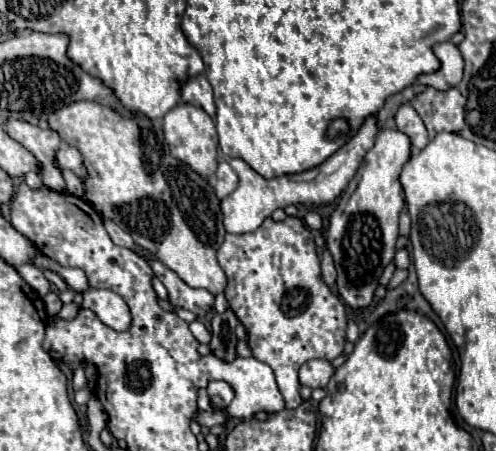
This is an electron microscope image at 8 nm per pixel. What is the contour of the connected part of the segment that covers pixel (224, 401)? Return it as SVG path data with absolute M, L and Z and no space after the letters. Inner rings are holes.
M221 380L209 382L207 392L209 392L209 398L211 398L213 406L219 408L219 410L225 410L229 406L229 402L233 400L233 396L235 396L233 388L227 382L221 382Z

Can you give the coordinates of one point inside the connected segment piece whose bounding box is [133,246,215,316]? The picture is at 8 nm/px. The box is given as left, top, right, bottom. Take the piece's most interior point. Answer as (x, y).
(198, 300)

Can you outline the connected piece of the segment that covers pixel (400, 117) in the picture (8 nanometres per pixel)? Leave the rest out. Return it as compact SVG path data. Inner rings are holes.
M403 104L397 114L395 114L395 122L397 122L397 130L405 132L411 138L413 148L421 150L429 144L429 136L427 136L427 128L421 120L421 116L417 116L415 108L411 104Z

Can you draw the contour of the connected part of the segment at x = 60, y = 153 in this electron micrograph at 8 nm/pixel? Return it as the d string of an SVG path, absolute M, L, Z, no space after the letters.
M63 144L63 146L57 150L57 162L59 162L63 168L73 170L79 178L85 176L83 160L81 160L81 154L79 154L77 148L73 148L73 146L69 146L69 144Z

